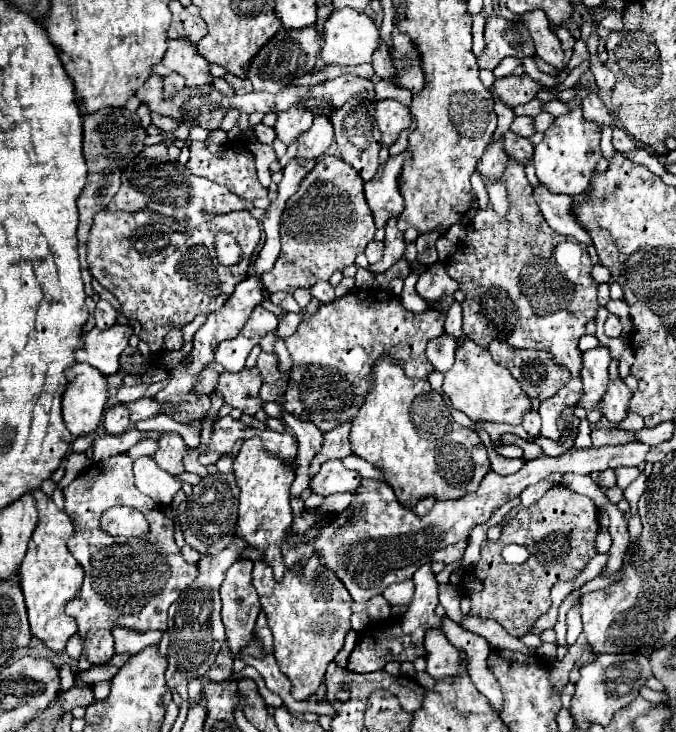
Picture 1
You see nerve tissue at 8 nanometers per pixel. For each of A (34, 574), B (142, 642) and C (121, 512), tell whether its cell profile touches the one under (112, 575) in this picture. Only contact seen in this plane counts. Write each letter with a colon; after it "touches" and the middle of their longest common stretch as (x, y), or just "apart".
A: touches (80, 565)
B: touches (131, 630)
C: touches (119, 536)

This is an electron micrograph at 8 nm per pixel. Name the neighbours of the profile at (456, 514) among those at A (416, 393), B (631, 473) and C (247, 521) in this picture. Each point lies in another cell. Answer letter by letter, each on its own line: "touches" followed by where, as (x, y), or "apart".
A: touches (467, 493)
B: touches (626, 466)
C: touches (279, 549)

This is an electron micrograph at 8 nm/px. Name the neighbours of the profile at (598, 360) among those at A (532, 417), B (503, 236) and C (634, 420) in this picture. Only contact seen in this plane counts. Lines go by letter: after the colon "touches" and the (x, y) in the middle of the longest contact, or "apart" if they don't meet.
A: apart
B: touches (581, 379)
C: apart

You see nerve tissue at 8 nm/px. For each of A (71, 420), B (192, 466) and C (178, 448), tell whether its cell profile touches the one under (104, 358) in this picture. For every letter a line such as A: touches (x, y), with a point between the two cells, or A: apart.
A: touches (93, 366)
B: apart
C: apart

